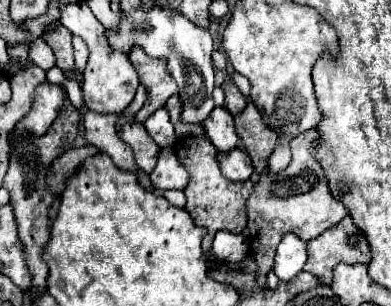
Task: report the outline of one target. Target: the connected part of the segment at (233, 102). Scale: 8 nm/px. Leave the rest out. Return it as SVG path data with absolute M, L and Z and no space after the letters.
M227 75L223 81L223 91L225 91L225 107L235 115L239 111L243 111L243 107L247 105L247 99L241 95L241 91L237 89L237 85L233 83L233 79Z

